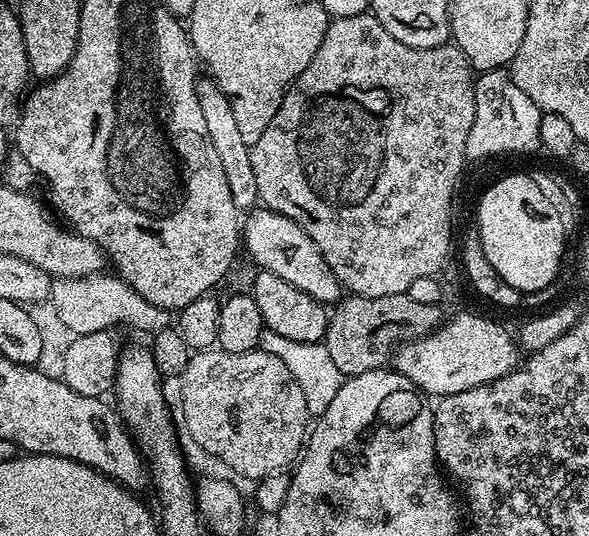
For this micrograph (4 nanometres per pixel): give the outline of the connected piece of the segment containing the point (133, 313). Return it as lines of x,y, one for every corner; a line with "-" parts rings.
101,273
91,277
56,278
52,282
49,298
58,321
74,336
94,334
95,331
110,330
113,325
124,322
131,328
152,335
168,328
171,313
168,309
147,303
138,292
116,275

